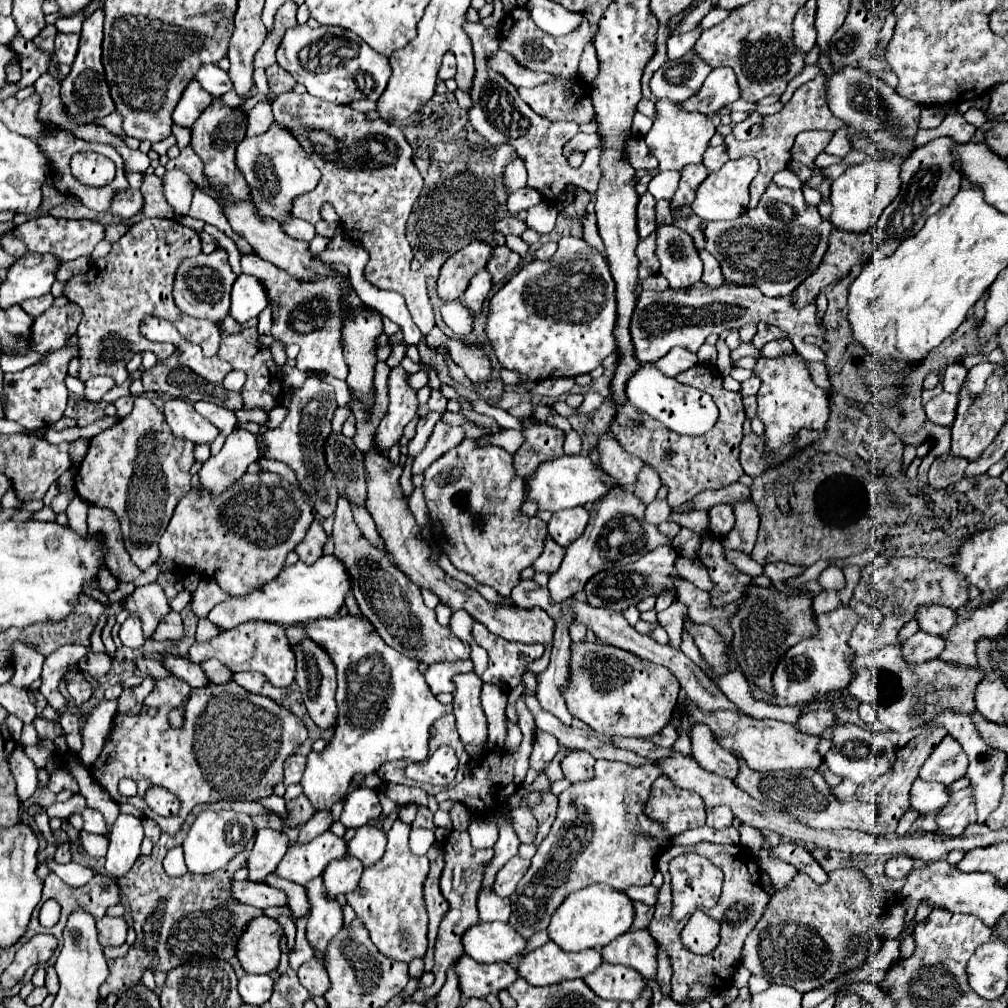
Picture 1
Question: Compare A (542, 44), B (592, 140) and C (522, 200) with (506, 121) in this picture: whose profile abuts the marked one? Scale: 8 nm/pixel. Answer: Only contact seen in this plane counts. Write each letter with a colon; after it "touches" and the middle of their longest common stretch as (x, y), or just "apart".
A: touches (499, 38)
B: touches (565, 143)
C: touches (538, 190)

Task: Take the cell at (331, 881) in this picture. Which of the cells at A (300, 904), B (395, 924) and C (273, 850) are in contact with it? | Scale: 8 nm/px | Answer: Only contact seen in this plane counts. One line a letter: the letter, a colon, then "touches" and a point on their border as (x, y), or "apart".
A: apart
B: touches (357, 884)
C: apart

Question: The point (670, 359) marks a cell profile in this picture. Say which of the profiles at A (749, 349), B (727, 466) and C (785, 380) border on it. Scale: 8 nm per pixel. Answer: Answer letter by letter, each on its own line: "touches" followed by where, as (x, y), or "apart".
A: apart
B: touches (687, 369)
C: apart

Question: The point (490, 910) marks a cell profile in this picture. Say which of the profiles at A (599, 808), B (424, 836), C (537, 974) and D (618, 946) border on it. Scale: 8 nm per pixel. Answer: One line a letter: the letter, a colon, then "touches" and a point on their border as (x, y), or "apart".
A: touches (510, 909)
B: apart
C: apart
D: apart

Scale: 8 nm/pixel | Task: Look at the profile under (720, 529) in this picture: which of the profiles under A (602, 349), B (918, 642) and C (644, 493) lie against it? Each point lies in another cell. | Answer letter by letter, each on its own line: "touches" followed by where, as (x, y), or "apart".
A: apart
B: apart
C: apart

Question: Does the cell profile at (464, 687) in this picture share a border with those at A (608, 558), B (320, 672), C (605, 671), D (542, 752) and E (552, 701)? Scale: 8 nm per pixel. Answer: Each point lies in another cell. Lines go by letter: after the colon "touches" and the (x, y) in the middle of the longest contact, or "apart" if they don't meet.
A: apart
B: apart
C: apart
D: apart
E: apart

